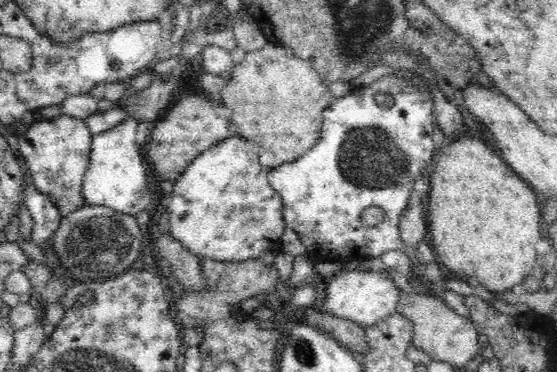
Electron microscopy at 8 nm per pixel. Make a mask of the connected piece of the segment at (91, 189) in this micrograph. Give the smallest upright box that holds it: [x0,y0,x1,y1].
[83,117,150,215]

